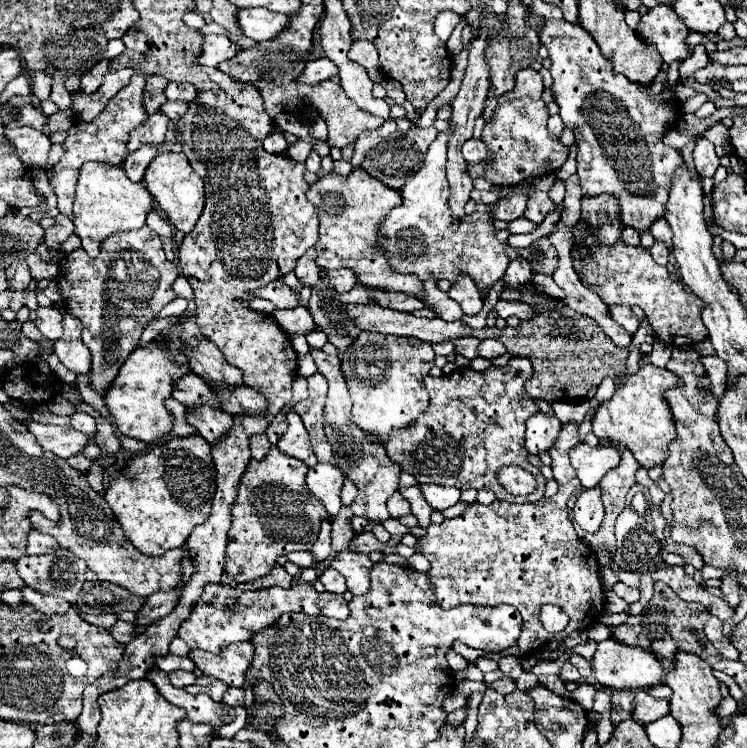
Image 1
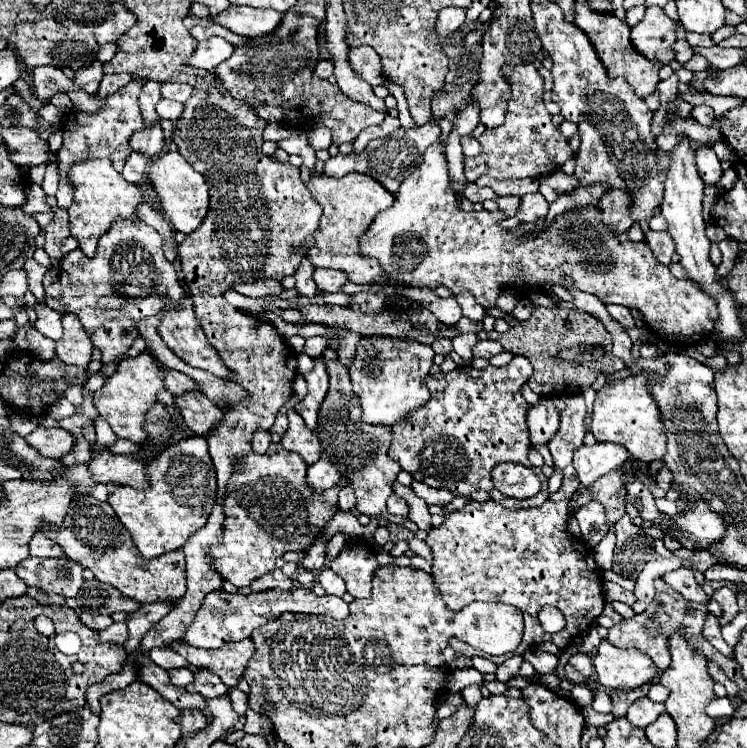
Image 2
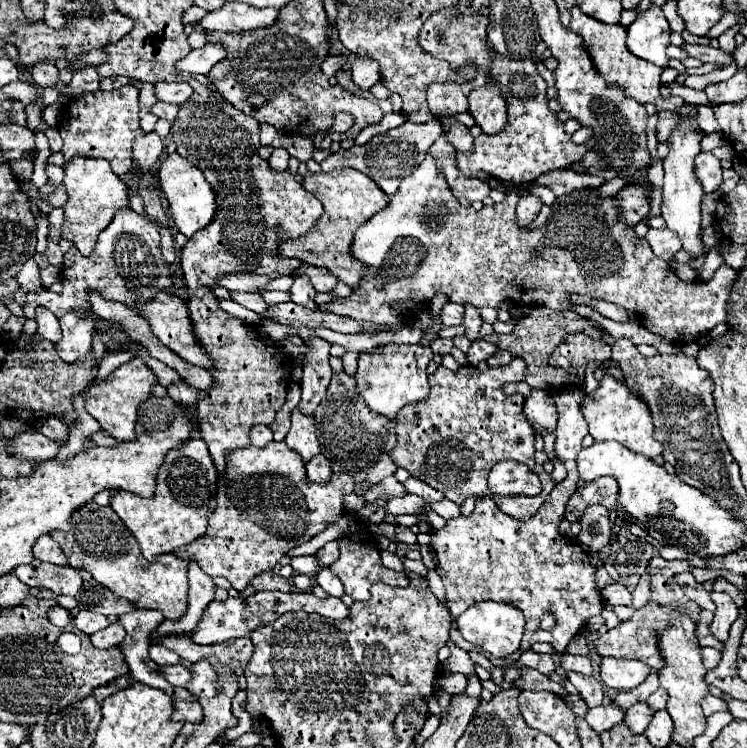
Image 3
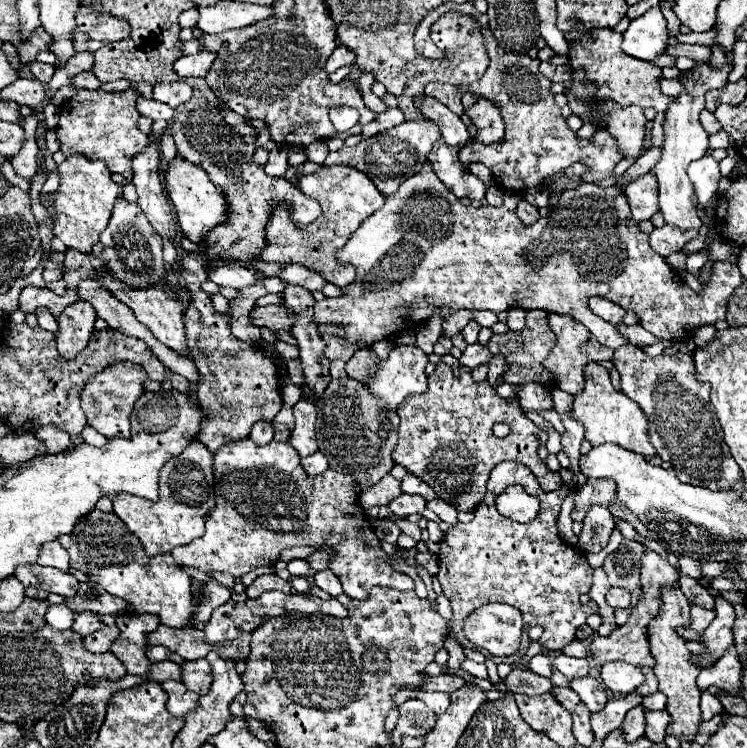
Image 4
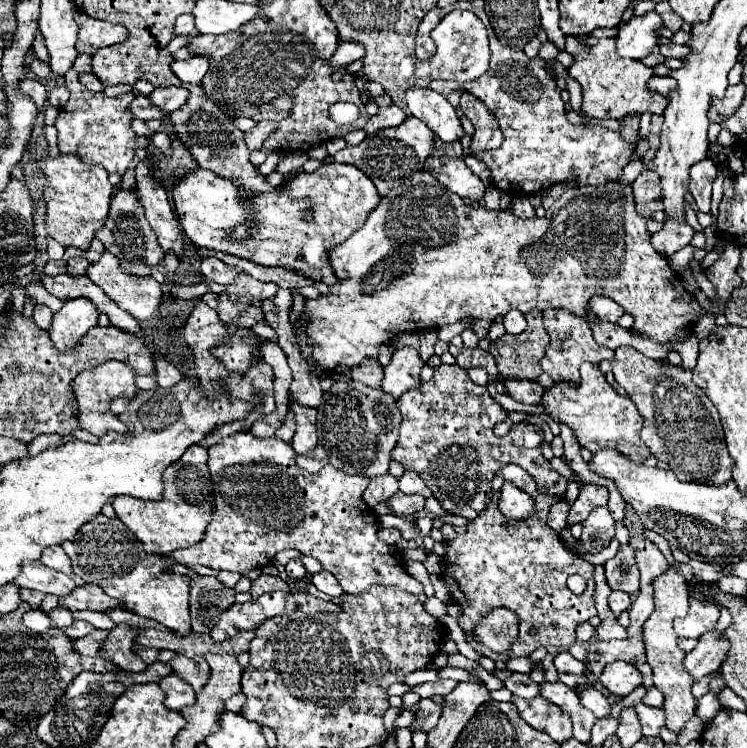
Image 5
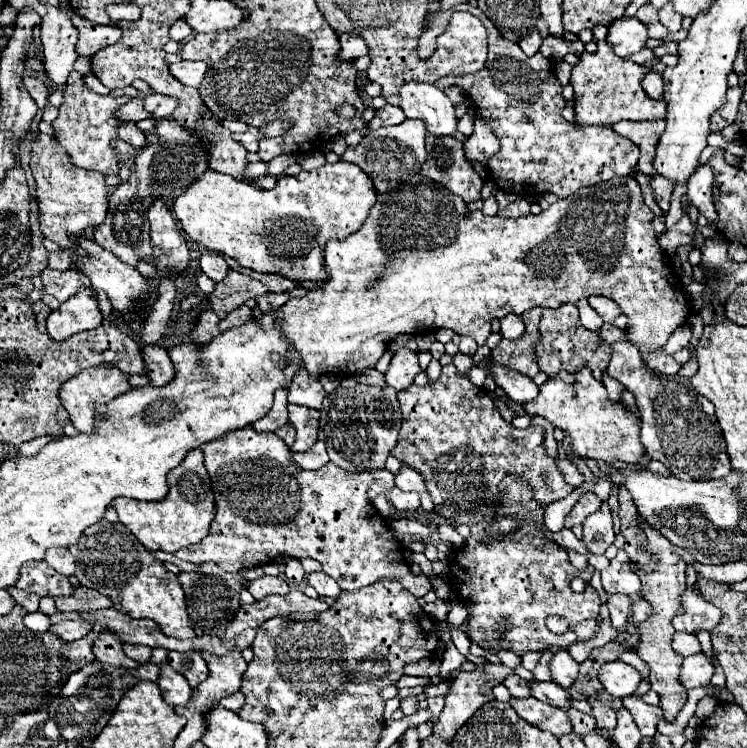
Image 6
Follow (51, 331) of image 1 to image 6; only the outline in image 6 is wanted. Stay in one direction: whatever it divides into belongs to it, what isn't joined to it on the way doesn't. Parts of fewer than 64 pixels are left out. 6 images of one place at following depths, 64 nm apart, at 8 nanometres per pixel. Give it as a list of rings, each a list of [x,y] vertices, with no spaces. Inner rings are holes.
[[[36,302],[34,304],[34,318],[36,318],[36,324],[38,324],[38,330],[40,332],[46,332],[46,318],[50,314],[50,308],[42,302]]]

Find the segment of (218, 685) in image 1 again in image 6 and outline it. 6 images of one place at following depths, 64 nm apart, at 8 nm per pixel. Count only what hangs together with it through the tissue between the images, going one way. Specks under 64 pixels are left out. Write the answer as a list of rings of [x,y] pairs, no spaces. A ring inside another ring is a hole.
[[[170,652],[168,654],[168,664],[182,674],[192,688],[196,688],[200,682],[204,682],[208,678],[208,666],[204,662],[204,658],[200,656],[200,652]]]

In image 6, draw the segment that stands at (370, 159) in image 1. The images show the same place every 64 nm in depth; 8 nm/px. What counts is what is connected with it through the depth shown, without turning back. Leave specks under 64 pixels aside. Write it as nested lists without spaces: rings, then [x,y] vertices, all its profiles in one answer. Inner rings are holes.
[[[408,118],[398,126],[386,126],[376,132],[370,132],[368,136],[362,138],[358,146],[348,146],[346,152],[340,156],[340,160],[360,166],[370,176],[370,180],[374,180],[378,194],[384,194],[390,188],[394,188],[398,182],[408,180],[410,176],[418,174],[422,164],[426,162],[426,156],[428,152],[426,152],[424,122]]]

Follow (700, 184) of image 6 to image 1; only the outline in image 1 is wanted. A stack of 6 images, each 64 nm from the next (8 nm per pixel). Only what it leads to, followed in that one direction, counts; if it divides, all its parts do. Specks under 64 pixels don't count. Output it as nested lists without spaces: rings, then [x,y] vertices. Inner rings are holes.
[[[700,138],[696,142],[696,148],[694,148],[694,164],[696,164],[696,170],[700,176],[714,176],[716,168],[718,168],[718,156],[714,152],[714,144],[706,138]]]

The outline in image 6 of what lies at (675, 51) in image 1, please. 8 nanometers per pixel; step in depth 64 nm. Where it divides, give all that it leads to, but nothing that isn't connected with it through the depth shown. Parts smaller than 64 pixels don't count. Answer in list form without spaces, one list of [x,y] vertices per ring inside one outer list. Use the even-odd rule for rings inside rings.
[[[636,16],[634,18],[620,18],[616,24],[608,28],[608,42],[612,44],[616,56],[628,58],[630,54],[640,52],[646,48],[648,42],[648,26],[640,22]]]

